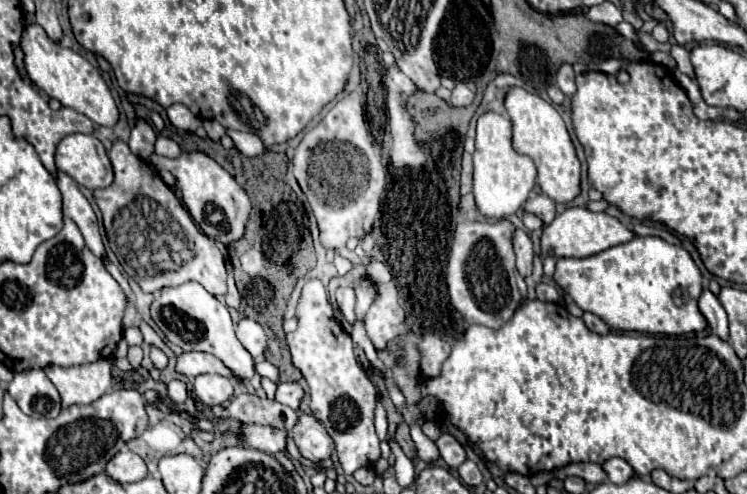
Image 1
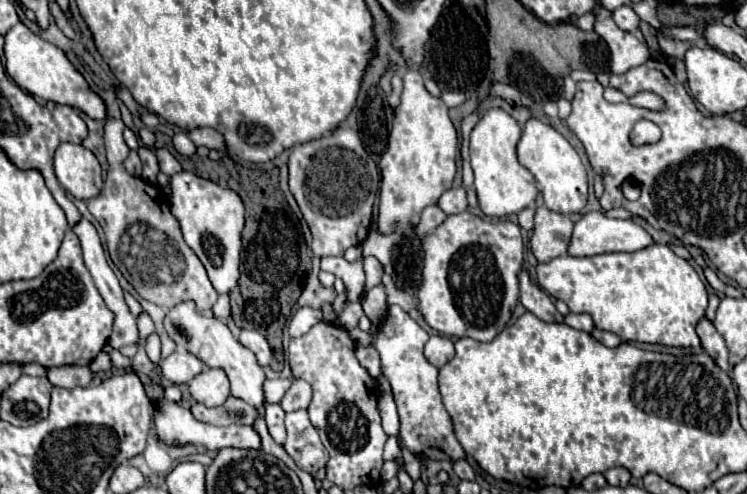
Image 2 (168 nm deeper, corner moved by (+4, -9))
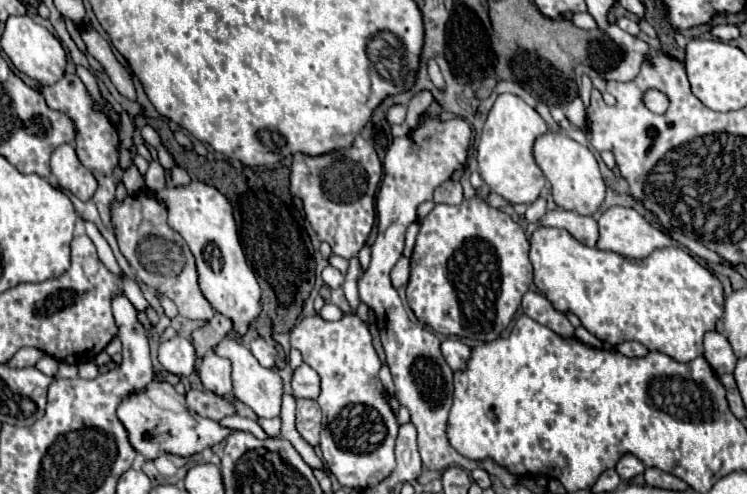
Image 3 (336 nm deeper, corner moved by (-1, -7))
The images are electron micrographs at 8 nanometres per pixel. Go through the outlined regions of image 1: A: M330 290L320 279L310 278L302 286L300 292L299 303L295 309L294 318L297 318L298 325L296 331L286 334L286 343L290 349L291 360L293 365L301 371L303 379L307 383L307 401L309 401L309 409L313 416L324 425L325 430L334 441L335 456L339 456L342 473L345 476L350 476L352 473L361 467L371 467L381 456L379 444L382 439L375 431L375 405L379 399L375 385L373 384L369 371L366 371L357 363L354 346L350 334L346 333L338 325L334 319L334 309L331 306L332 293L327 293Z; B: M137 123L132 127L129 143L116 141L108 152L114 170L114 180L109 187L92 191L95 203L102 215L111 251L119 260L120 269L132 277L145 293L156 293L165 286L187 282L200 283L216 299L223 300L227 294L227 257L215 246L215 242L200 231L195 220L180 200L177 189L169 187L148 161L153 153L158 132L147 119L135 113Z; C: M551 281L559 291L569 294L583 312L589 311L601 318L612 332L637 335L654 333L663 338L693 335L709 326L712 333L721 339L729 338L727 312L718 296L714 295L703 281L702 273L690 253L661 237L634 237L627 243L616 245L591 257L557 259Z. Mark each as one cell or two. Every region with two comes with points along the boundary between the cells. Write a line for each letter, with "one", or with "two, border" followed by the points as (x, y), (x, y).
A: one
B: two, border (128, 144), (128, 148), (134, 154), (146, 159)
C: two, border (705, 283), (698, 296), (697, 306), (708, 325)

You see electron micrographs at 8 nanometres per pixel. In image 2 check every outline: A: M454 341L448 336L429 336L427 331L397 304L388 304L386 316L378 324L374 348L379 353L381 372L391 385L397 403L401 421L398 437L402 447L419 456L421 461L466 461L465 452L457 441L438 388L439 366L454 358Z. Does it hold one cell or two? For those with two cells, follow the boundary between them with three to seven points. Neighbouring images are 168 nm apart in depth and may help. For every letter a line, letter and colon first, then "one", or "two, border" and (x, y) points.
A: two, border (430, 336), (425, 343), (423, 354), (431, 363), (438, 366)

